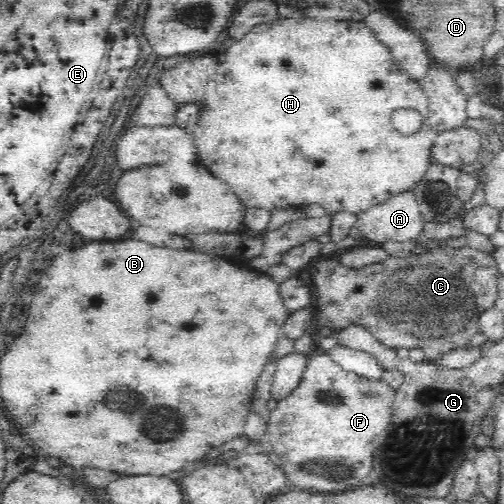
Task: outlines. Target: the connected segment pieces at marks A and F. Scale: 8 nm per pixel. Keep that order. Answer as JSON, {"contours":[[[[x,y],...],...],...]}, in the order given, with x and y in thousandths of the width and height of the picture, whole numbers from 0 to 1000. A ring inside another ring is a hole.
{"contours":[[[[817,375],[718,417],[706,429],[704,446],[718,468],[750,484],[766,478],[831,482],[843,442]]],[[[635,700],[609,712],[607,734],[591,766],[536,817],[530,855],[508,897],[524,897],[544,911],[565,938],[569,964],[591,964],[627,976],[671,976],[702,968],[738,937],[738,909],[746,893],[746,869],[764,857],[776,833],[784,774],[758,754],[744,756],[679,732],[659,716],[651,700]]]]}

